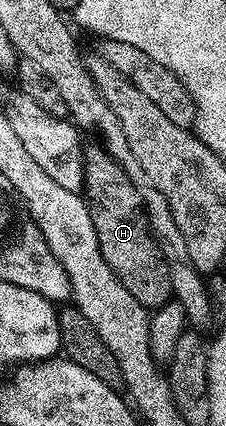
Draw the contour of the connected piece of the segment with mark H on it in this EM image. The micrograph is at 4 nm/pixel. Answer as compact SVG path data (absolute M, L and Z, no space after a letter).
M86 144L85 151L85 188L83 196L89 204L91 223L95 223L95 231L99 239L99 247L103 251L103 259L107 259L107 267L115 271L119 283L139 299L139 303L152 311L168 303L173 297L171 275L167 271L167 263L157 246L157 240L149 229L149 221L145 218L145 208L141 205L141 196L137 194L135 183L127 179L127 171L111 159L104 145Z

